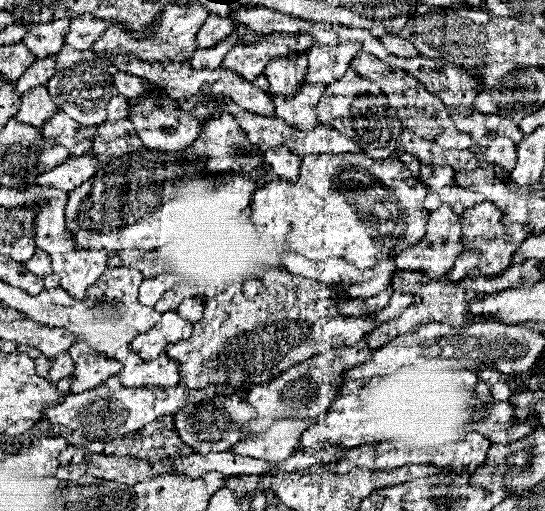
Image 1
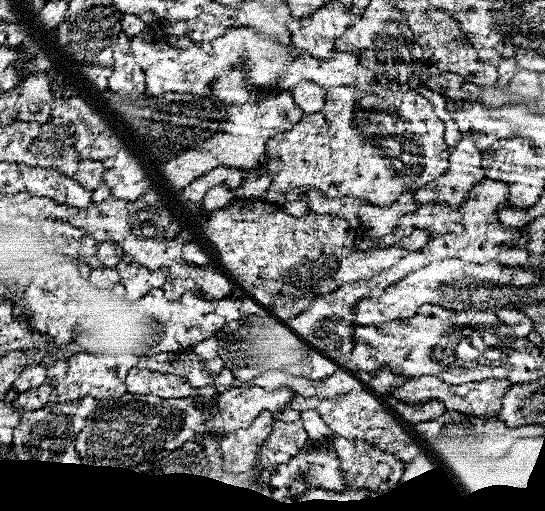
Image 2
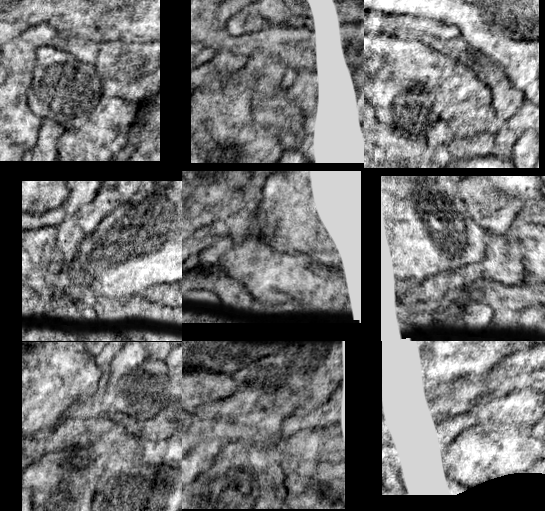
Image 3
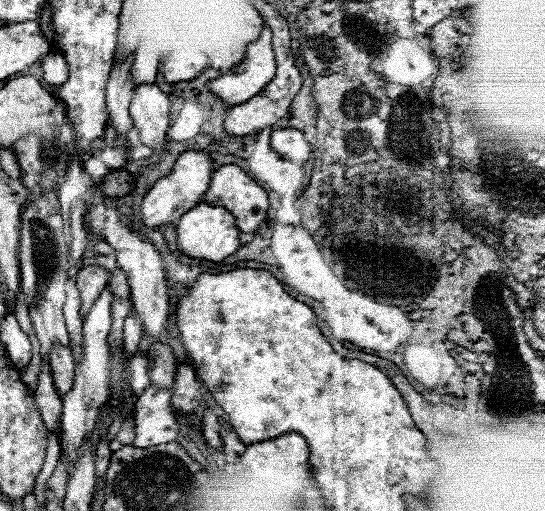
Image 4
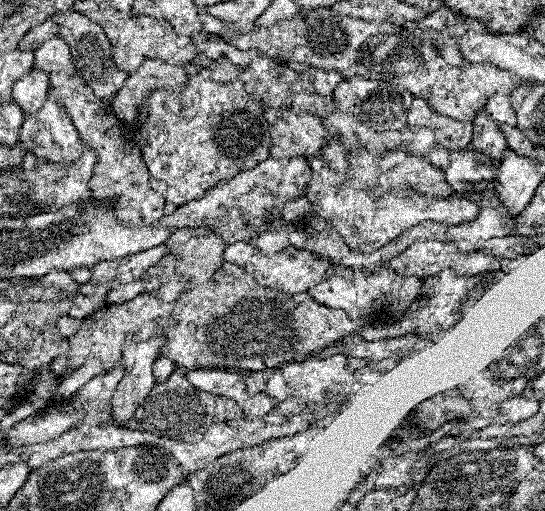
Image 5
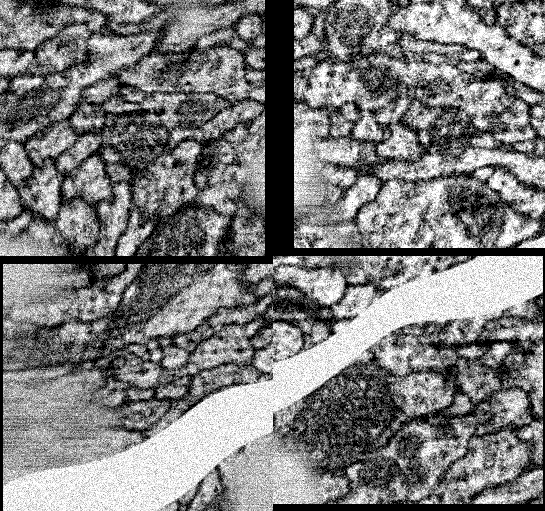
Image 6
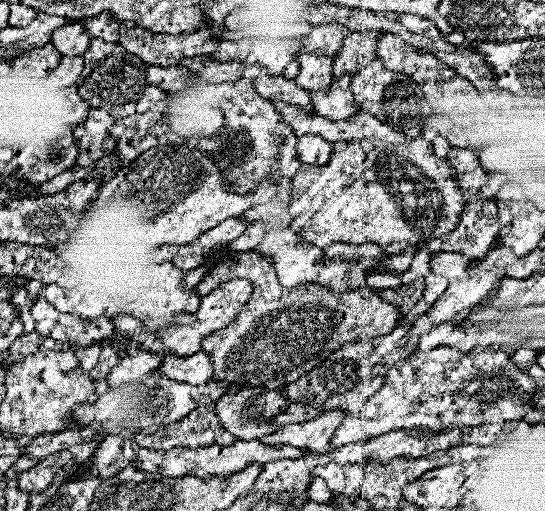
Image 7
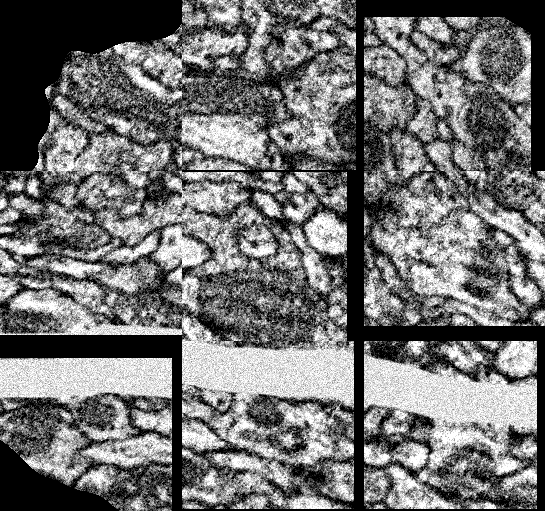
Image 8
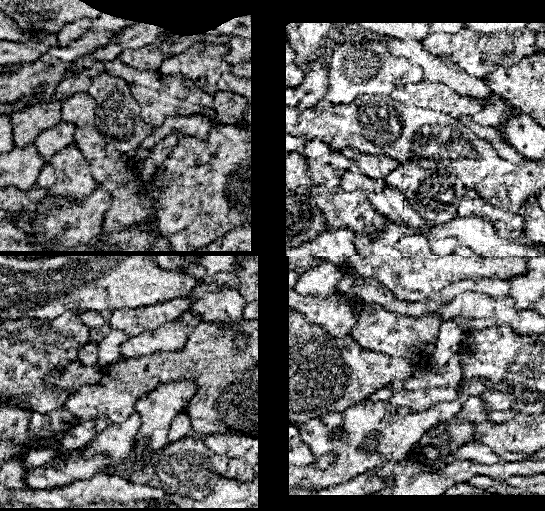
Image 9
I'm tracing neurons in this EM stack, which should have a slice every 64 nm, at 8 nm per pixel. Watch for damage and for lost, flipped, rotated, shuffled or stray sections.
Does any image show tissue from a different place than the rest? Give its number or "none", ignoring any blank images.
4

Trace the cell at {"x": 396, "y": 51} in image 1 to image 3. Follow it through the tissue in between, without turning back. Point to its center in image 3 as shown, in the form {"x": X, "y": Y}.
{"x": 430, "y": 28}

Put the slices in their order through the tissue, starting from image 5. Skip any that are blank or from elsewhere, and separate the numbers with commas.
5, 9, 8, 6, 3, 7, 1, 2

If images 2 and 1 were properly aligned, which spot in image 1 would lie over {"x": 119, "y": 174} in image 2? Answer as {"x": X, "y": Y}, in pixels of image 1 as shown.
{"x": 67, "y": 262}

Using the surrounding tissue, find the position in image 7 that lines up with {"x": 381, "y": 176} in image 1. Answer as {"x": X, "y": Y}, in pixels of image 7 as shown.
{"x": 415, "y": 157}

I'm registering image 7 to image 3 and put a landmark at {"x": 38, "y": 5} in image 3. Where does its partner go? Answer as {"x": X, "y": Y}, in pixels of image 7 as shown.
{"x": 89, "y": 0}

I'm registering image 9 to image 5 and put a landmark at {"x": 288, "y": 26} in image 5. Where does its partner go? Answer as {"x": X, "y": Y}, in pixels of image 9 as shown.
{"x": 344, "y": 114}

